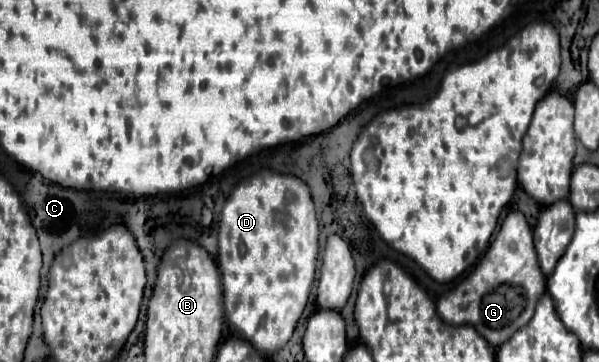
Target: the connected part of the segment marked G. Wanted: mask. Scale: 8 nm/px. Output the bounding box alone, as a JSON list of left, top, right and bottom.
[437,208,547,346]

